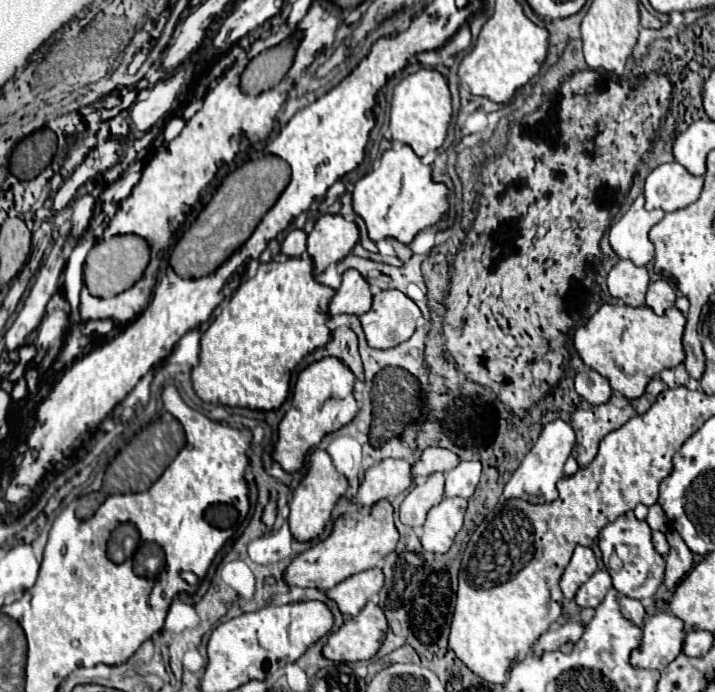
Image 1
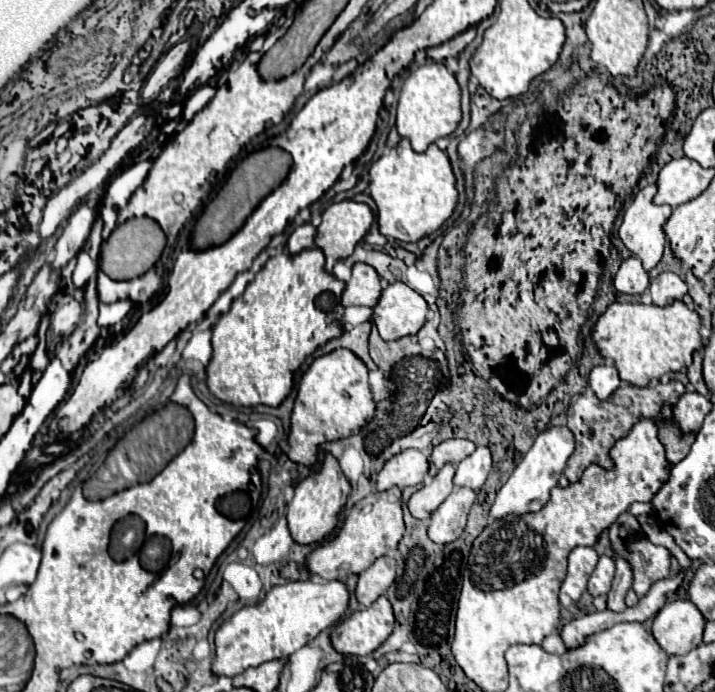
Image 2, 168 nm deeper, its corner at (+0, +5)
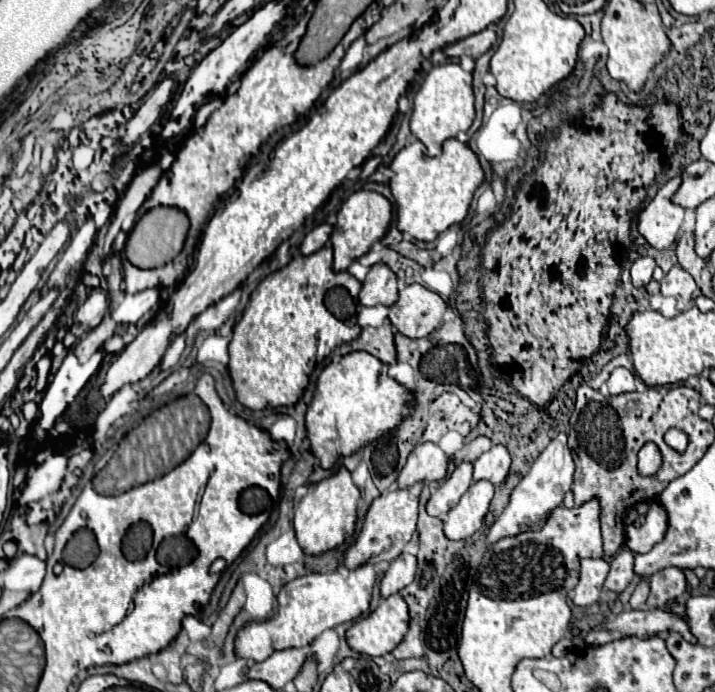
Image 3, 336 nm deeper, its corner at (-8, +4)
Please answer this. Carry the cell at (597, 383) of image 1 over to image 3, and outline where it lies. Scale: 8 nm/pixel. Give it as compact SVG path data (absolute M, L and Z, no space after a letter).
M624 367L614 369L614 371L610 373L606 385L608 385L610 395L620 395L620 393L628 393L628 391L634 391L634 389L636 389L636 387L634 387L634 377L632 377L632 373L630 373L628 369L624 369Z

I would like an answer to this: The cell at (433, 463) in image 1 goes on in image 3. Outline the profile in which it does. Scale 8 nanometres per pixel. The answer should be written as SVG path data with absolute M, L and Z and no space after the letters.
M476 437L476 439L470 439L460 451L456 451L452 457L450 457L450 469L462 461L476 461L484 451L488 451L492 447L492 441L488 437Z

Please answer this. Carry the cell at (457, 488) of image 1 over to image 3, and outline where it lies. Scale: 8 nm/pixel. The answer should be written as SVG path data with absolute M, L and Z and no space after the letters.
M494 445L474 461L474 481L486 479L492 485L500 485L510 469L510 455L504 445Z

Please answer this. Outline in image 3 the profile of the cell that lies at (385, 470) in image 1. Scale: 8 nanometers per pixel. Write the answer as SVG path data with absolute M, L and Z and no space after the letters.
M420 443L410 453L396 483L400 489L406 489L414 483L430 483L430 481L444 479L446 463L448 457L436 443Z

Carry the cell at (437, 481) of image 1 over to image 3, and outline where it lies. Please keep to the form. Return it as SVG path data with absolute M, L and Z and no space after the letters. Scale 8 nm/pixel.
M460 463L454 473L444 479L444 483L436 489L436 493L428 499L426 511L432 517L444 517L466 493L466 489L472 485L472 465Z

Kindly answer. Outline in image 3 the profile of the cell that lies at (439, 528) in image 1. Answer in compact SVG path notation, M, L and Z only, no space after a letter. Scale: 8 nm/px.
M476 481L462 495L458 505L448 511L444 519L444 535L452 541L468 539L482 527L482 519L488 511L488 503L494 495L490 481Z

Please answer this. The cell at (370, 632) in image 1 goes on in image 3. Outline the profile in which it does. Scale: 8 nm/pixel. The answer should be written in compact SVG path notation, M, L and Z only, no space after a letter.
M400 595L384 599L368 617L358 619L348 631L346 641L350 649L362 655L390 653L408 631L408 607Z

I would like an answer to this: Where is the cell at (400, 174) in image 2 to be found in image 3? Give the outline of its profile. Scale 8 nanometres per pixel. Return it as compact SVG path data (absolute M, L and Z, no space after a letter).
M410 135L404 149L392 159L390 169L394 175L388 185L398 205L396 227L418 241L434 241L450 225L460 223L468 213L476 187L484 179L478 157L458 139L444 141L440 157L428 157L422 151L422 143Z

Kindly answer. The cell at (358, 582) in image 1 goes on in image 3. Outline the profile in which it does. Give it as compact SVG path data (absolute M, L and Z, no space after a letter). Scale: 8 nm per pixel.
M402 553L400 557L396 557L380 581L380 597L386 599L386 597L398 593L400 589L404 589L406 585L410 585L414 581L414 573L416 573L414 555Z

